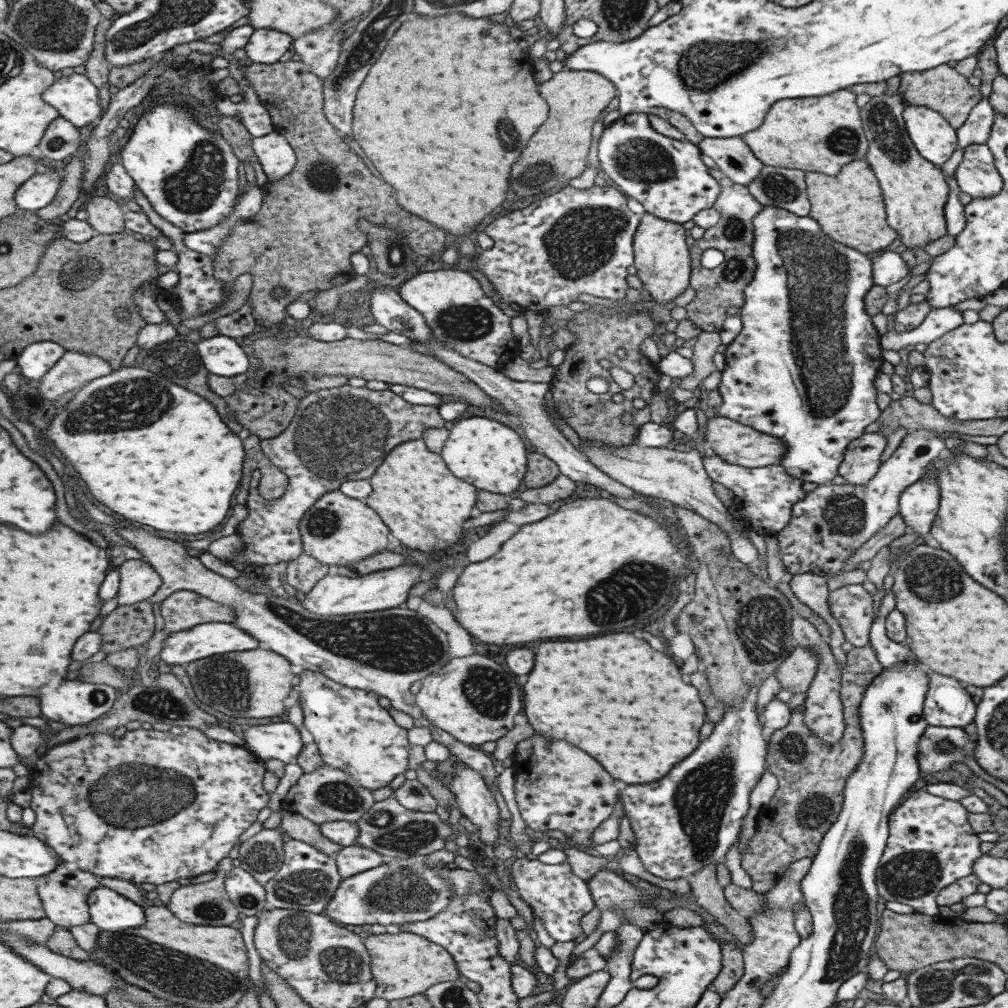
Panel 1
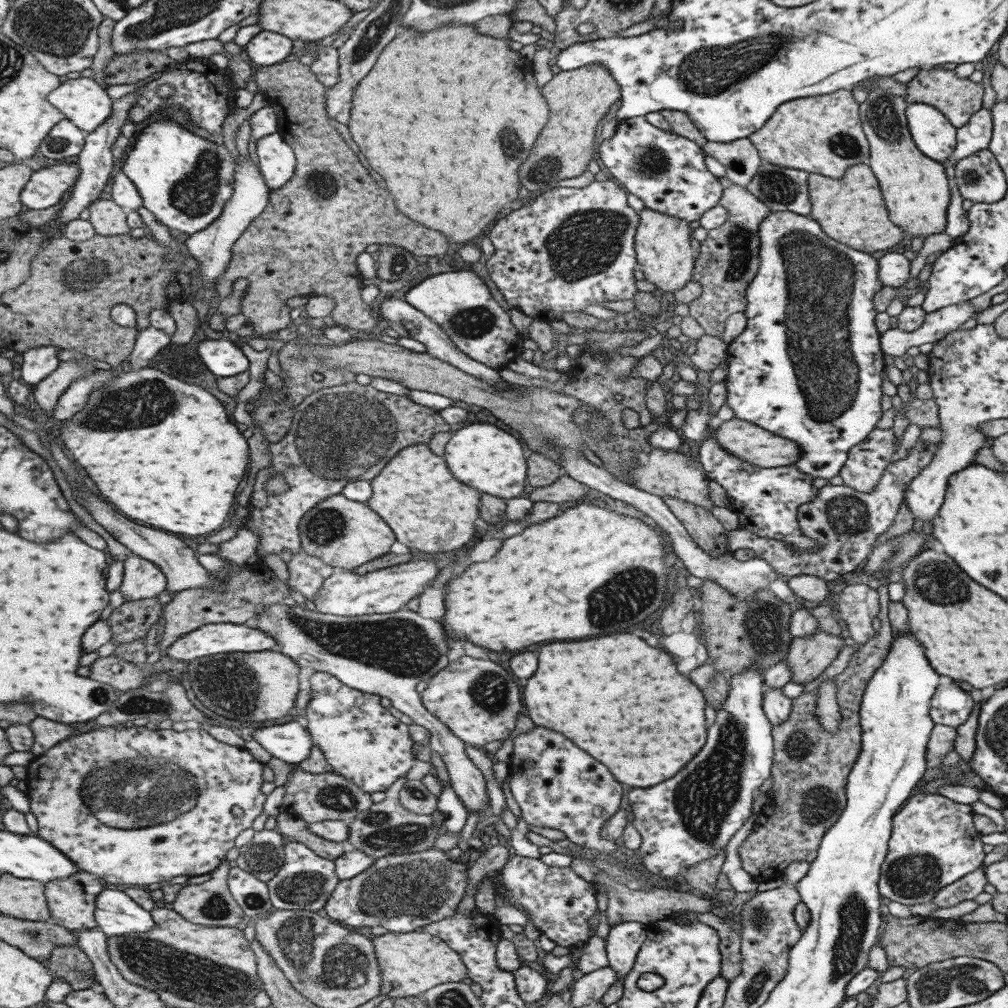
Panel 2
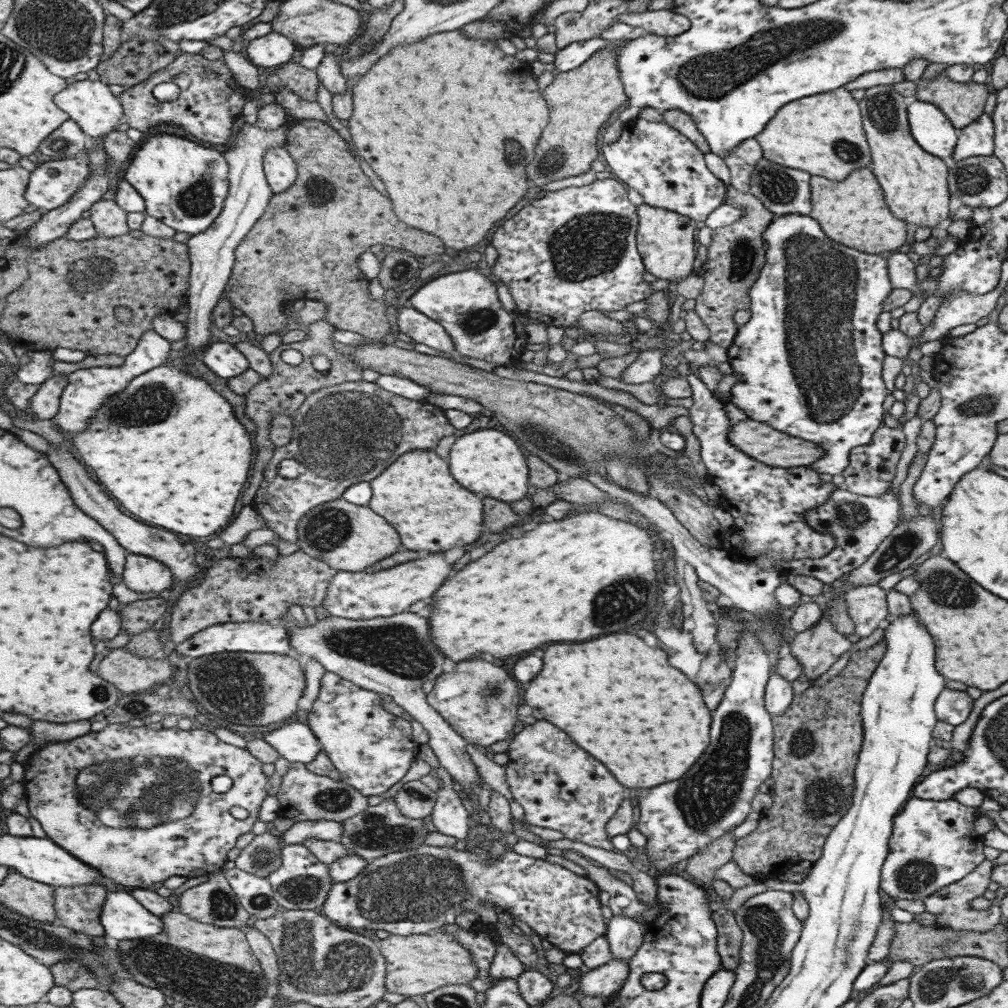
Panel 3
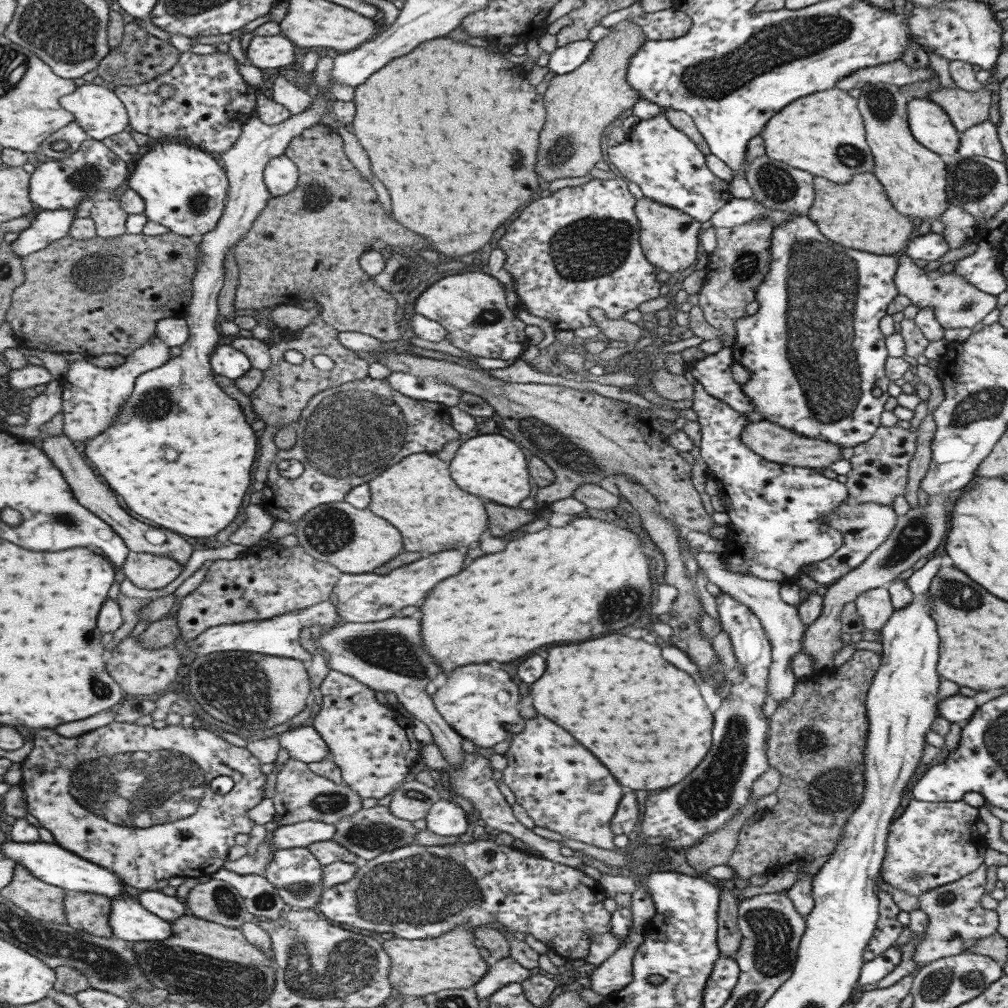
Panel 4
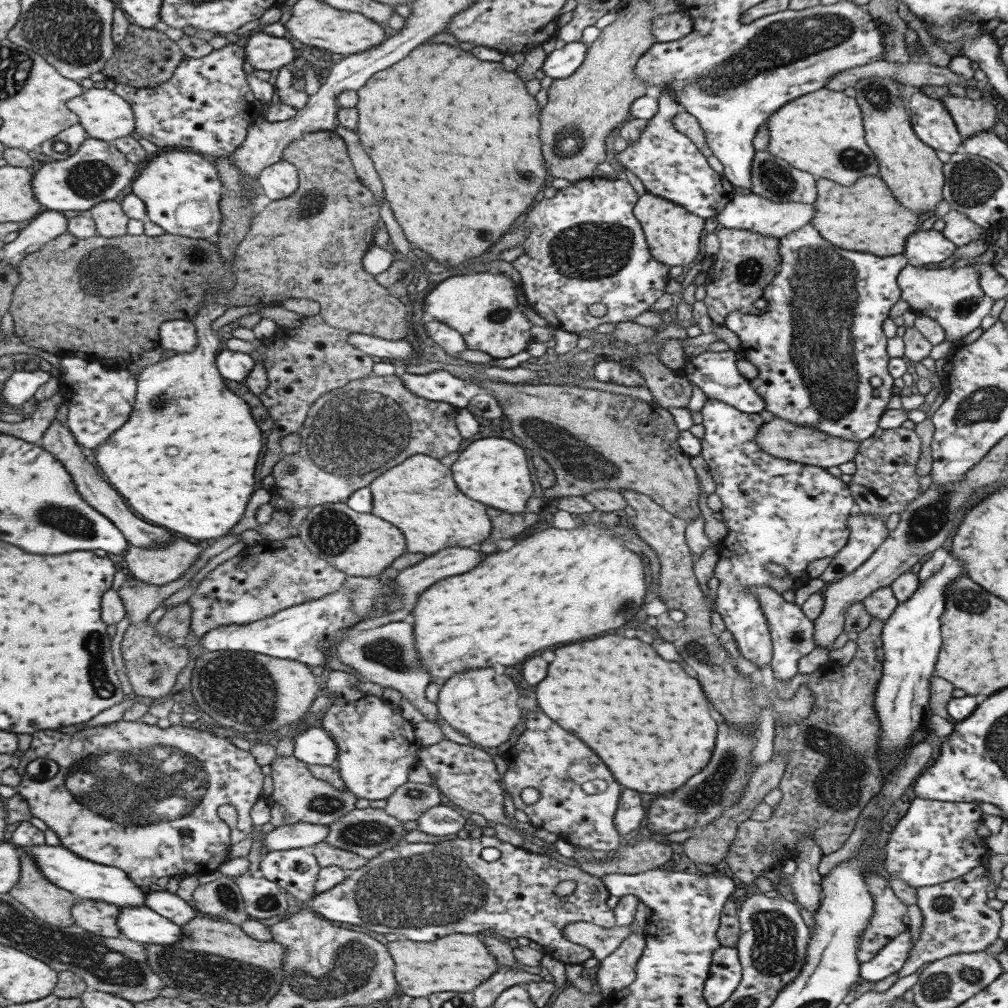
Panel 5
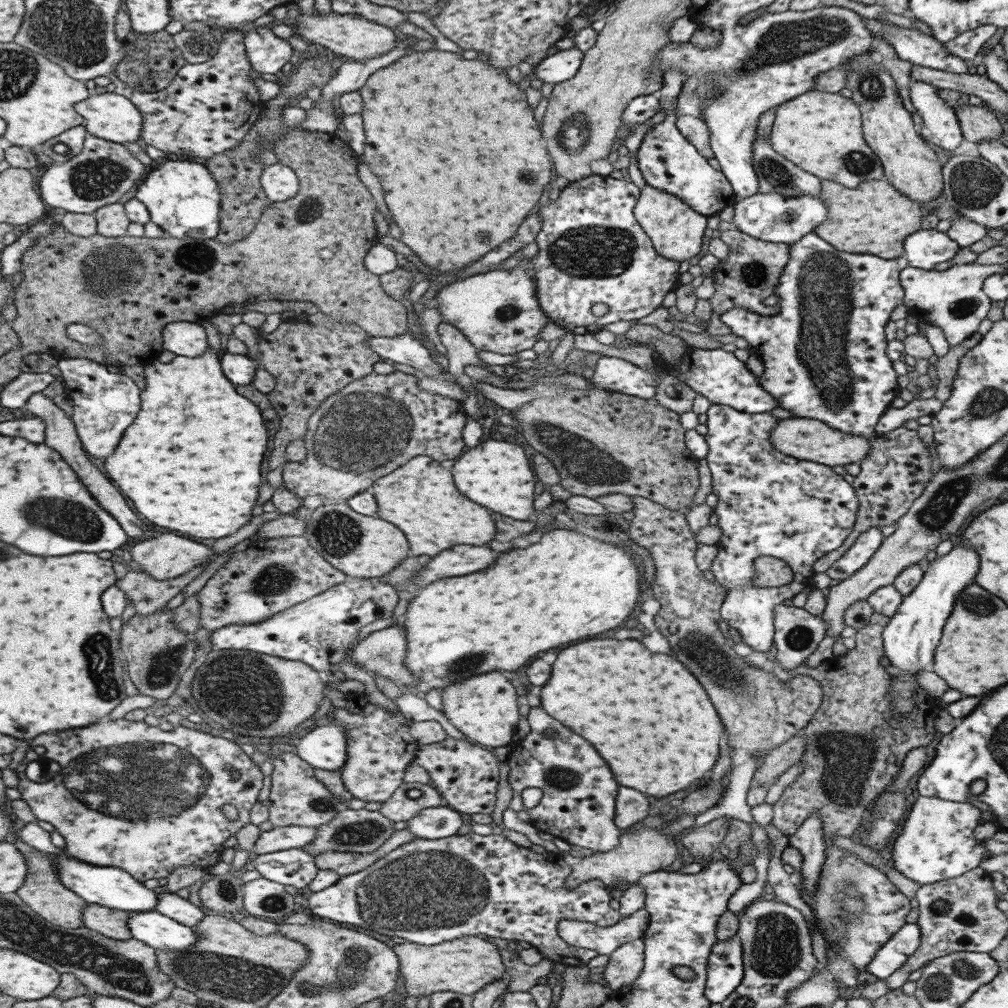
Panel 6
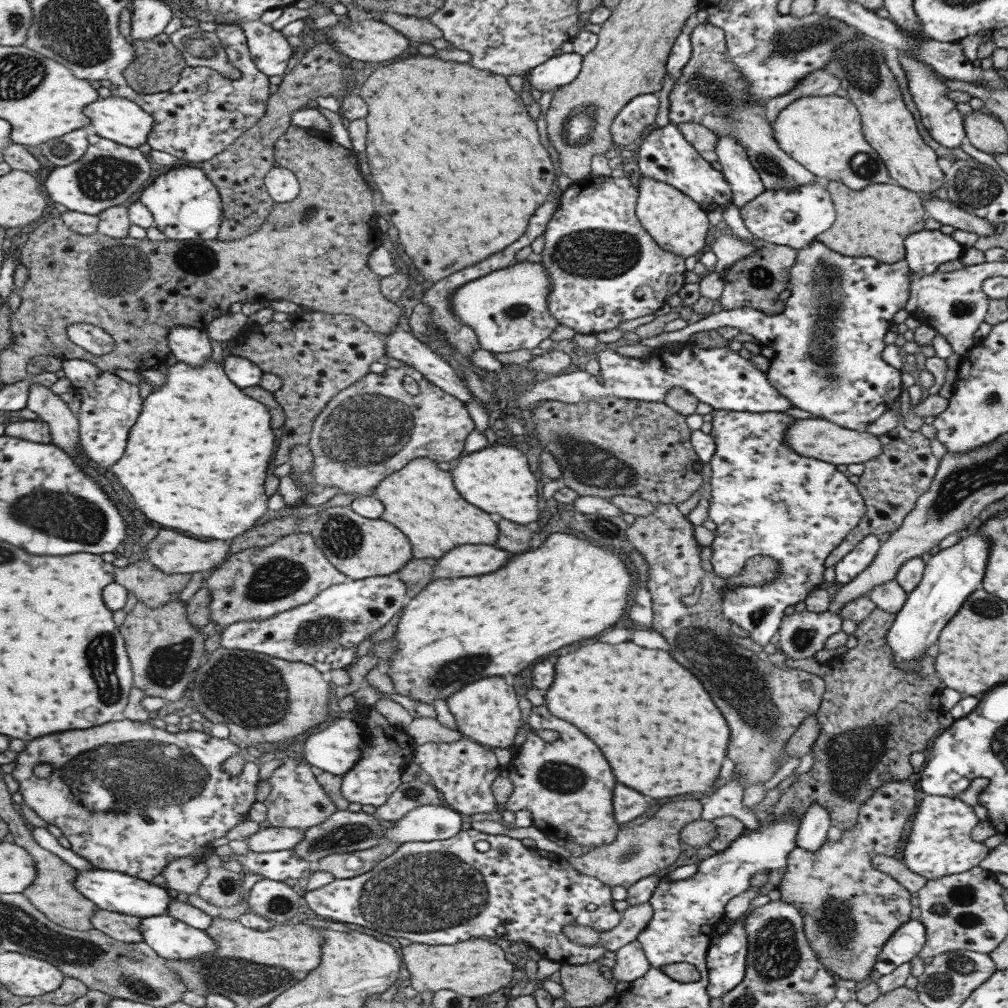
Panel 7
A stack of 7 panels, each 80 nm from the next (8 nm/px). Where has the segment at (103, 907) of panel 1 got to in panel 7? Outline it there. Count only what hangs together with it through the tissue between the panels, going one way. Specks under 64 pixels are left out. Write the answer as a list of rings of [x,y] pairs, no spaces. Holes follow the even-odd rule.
[[[159,915],[141,919],[141,933],[147,946],[164,959],[191,961],[212,953],[216,947],[204,930],[187,926],[171,916]]]

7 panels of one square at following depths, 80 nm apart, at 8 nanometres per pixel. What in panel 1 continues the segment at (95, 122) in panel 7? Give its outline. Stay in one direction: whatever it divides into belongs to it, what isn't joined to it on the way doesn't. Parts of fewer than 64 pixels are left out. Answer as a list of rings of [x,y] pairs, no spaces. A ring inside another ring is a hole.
[[[57,74],[56,81],[44,90],[43,97],[45,102],[60,111],[61,117],[77,128],[99,121],[99,116],[103,114],[98,86],[87,74]]]

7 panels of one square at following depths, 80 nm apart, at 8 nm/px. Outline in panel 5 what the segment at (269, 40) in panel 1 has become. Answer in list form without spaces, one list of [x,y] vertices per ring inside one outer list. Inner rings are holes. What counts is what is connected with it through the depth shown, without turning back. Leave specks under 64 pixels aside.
[[[262,31],[246,37],[243,45],[247,62],[254,69],[266,70],[273,75],[293,60],[297,47],[288,37],[274,37]]]

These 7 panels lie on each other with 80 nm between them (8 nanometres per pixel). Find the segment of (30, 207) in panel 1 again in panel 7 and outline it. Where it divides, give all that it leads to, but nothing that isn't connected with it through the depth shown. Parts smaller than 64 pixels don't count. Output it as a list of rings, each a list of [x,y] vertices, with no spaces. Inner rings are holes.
[[[94,131],[89,133],[88,141],[89,148],[78,161],[67,166],[51,167],[44,186],[54,203],[62,204],[68,210],[97,215],[109,207],[123,204],[133,192],[147,186],[153,178],[149,162],[136,147],[101,138]]]

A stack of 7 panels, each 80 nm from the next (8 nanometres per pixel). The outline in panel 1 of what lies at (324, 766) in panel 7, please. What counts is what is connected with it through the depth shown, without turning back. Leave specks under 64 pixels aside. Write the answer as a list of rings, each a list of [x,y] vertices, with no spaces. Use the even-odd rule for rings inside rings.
[[[289,722],[249,726],[244,735],[243,747],[263,762],[275,759],[287,765],[300,754],[303,746],[299,731]]]

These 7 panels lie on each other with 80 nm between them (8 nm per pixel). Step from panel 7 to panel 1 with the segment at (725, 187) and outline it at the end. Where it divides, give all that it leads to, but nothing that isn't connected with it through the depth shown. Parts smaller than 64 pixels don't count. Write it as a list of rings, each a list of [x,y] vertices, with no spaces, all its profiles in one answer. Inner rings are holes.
[[[629,113],[621,115],[607,125],[597,140],[597,162],[601,172],[613,182],[626,197],[637,200],[645,213],[663,221],[683,224],[693,220],[695,214],[712,208],[720,188],[716,180],[708,173],[708,168],[700,159],[700,150],[687,140],[667,138],[659,134],[649,124],[648,113]]]

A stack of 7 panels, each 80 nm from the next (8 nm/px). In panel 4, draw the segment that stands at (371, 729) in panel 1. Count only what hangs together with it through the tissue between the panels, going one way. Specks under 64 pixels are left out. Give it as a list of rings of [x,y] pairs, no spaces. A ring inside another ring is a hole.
[[[329,669],[316,693],[320,706],[319,712],[313,718],[311,728],[315,729],[317,735],[325,741],[329,748],[329,758],[340,771],[342,782],[362,799],[379,799],[386,794],[391,794],[401,785],[405,775],[420,759],[420,749],[423,744],[413,737],[412,720],[404,718],[395,710],[388,710],[385,705],[377,702],[374,691],[368,686],[336,670]]]

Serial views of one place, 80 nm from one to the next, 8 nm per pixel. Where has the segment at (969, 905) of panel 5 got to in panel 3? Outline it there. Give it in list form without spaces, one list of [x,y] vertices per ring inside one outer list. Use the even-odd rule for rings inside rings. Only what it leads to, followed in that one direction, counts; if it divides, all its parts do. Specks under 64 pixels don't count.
[[[983,859],[969,874],[966,874],[960,881],[941,887],[923,899],[925,911],[934,914],[937,918],[933,924],[938,929],[953,929],[962,931],[986,931],[1000,922],[999,913],[994,910],[973,910],[969,909],[968,902],[981,896],[987,888],[990,880],[990,870],[993,863],[990,860]]]

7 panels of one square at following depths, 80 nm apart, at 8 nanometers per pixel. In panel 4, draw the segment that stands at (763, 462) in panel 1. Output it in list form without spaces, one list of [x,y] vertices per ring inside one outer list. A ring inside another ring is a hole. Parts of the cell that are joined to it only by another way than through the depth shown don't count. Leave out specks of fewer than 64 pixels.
[[[768,420],[747,423],[740,432],[740,441],[751,452],[758,454],[761,458],[777,464],[787,466],[797,466],[801,468],[810,468],[820,470],[829,463],[837,459],[847,457],[848,451],[843,450],[836,444],[831,444],[826,440],[817,440],[816,438],[807,438],[800,434],[795,434],[792,430],[781,428],[778,424],[773,424]]]

